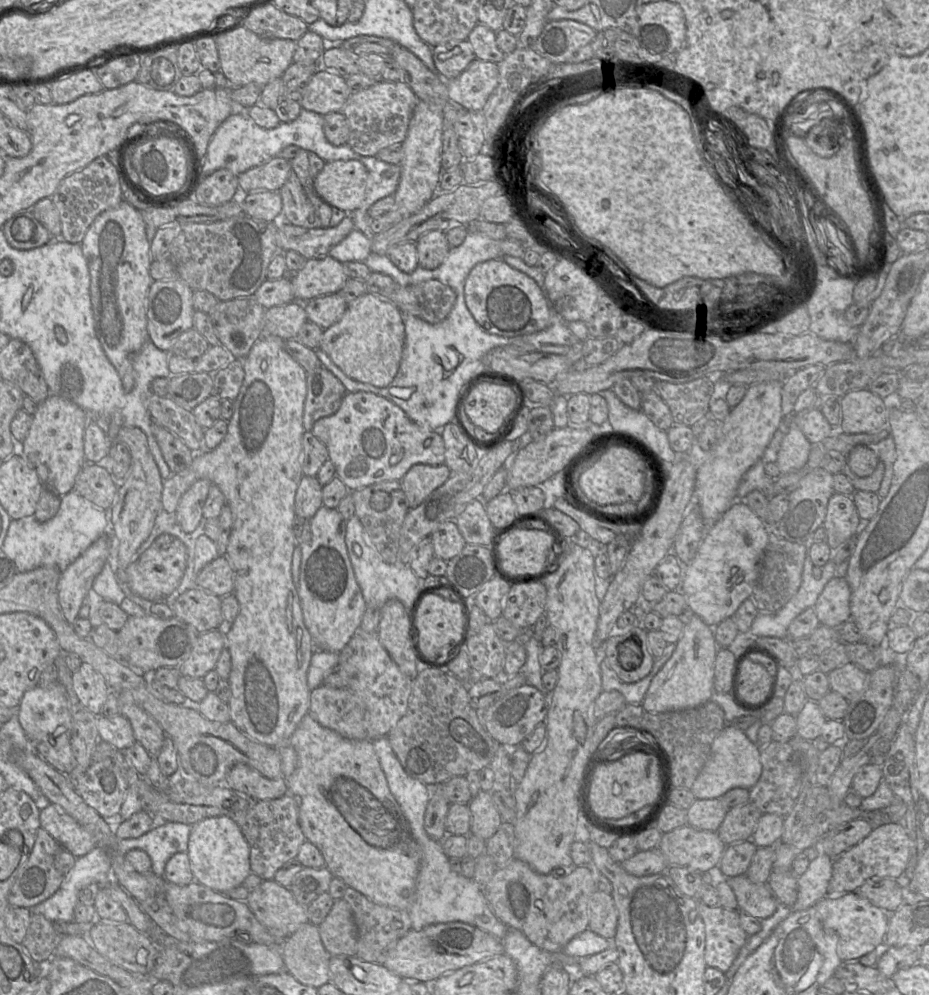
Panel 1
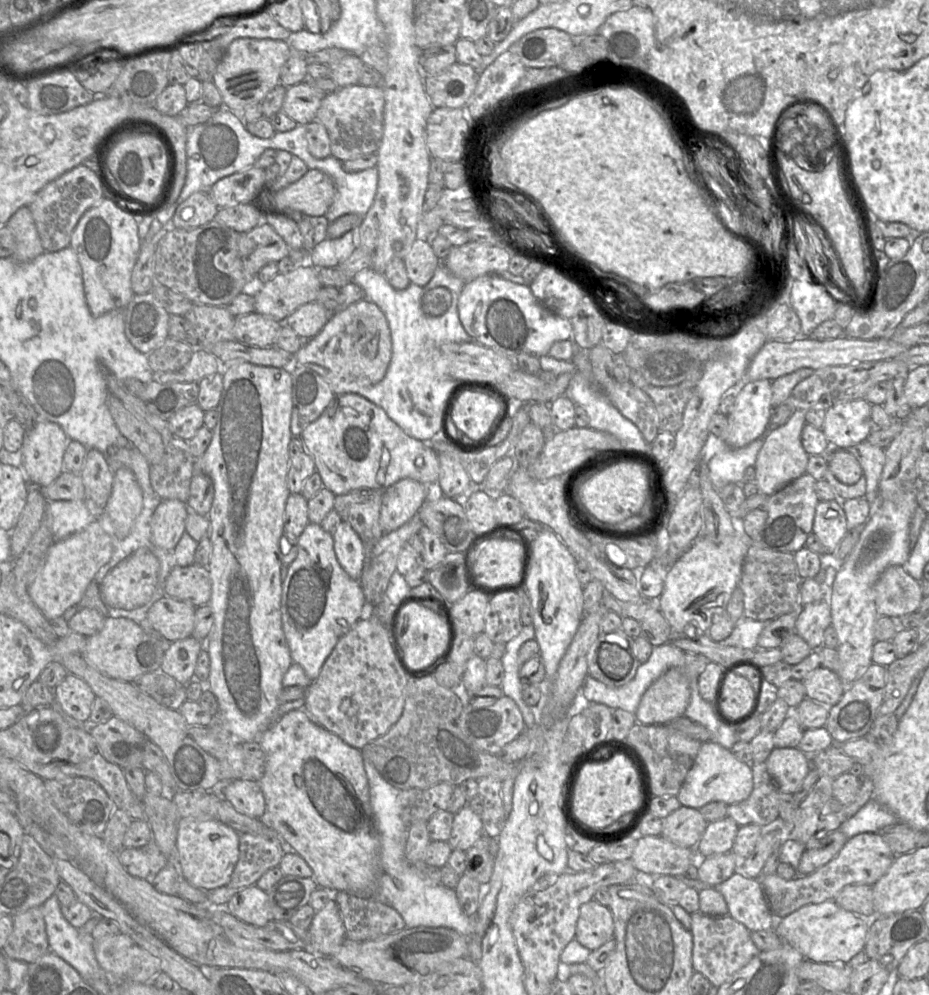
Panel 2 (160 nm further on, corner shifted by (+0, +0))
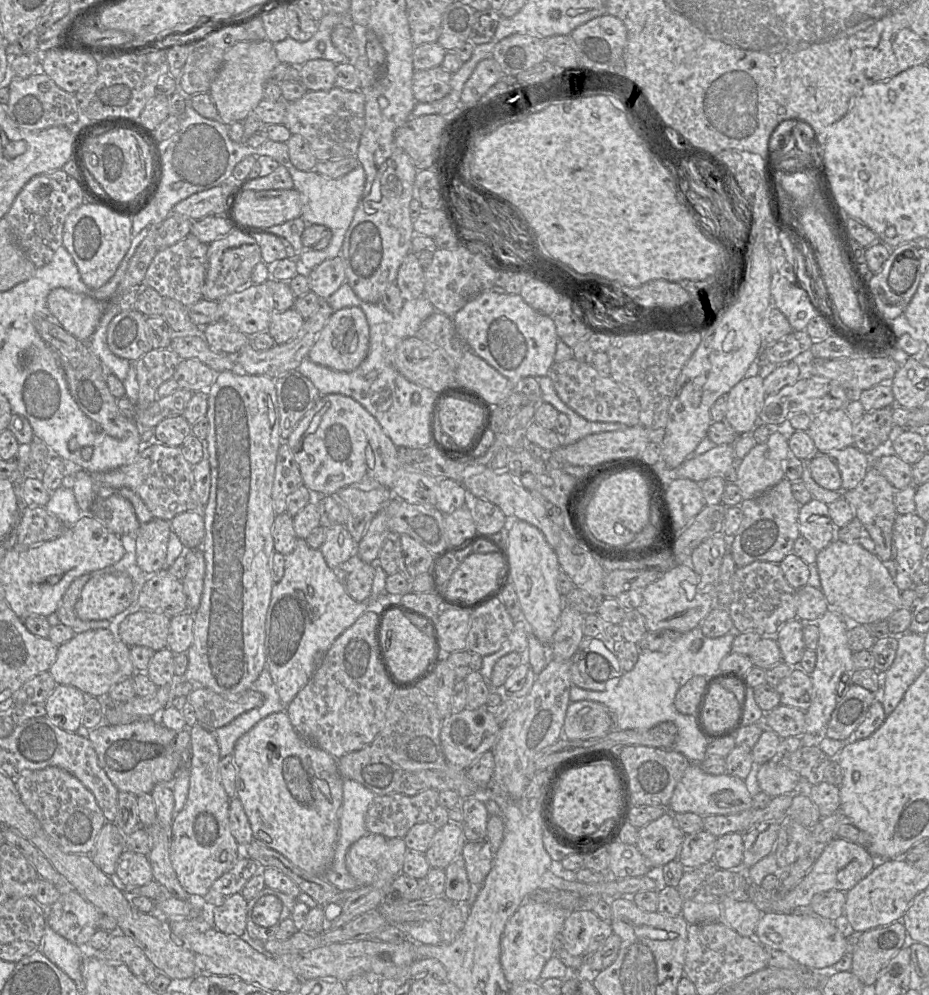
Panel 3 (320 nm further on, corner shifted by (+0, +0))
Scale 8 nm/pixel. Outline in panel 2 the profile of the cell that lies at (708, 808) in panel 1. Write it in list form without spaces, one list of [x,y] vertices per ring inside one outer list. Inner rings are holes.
[[[681,806],[662,819],[661,836],[685,848],[695,848],[708,822],[699,809]]]

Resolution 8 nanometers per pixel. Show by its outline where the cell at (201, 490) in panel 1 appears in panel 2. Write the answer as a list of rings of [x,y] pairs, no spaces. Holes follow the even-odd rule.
[[[169,499],[160,502],[150,518],[151,543],[165,550],[174,549],[182,535],[186,532],[185,520],[189,511],[187,503],[178,499]]]

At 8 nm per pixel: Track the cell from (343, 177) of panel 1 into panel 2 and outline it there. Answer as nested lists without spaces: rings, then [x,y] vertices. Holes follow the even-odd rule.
[[[309,169],[297,182],[277,192],[263,188],[256,208],[265,217],[294,211],[319,217],[326,214],[333,203],[335,193],[334,182],[328,175],[316,169]]]

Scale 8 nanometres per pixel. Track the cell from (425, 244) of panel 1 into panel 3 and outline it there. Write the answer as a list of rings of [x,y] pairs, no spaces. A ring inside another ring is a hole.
[[[410,251],[404,258],[396,278],[396,284],[405,301],[424,294],[424,271],[416,253]]]

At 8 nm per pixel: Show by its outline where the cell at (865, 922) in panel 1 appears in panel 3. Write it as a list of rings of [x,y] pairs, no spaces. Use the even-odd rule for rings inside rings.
[[[809,906],[792,913],[764,912],[756,926],[754,938],[763,946],[781,950],[798,963],[821,969],[837,963],[849,949],[849,940],[833,920],[814,913]]]

